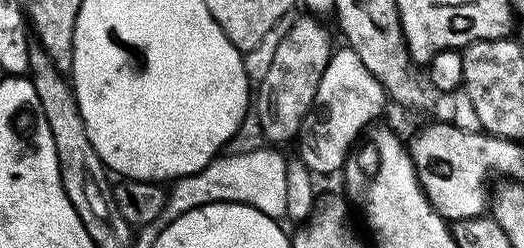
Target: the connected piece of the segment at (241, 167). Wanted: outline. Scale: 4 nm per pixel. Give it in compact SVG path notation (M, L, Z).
M263 146L251 152L219 154L199 172L179 176L169 185L161 219L166 222L175 220L188 210L205 204L247 204L265 216L285 217L288 206L288 160L278 152L281 151L277 147Z

